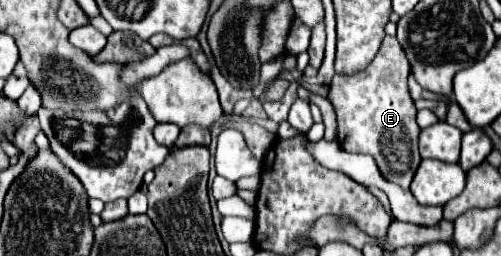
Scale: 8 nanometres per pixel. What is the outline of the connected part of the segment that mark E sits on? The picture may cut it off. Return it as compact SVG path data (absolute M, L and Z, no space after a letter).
M386 36L368 68L354 76L334 74L328 94L338 116L338 142L342 148L346 152L370 154L384 178L400 184L402 188L410 186L422 160L418 152L420 128L416 124L414 100L408 92L408 74L410 64L402 46L396 38Z

